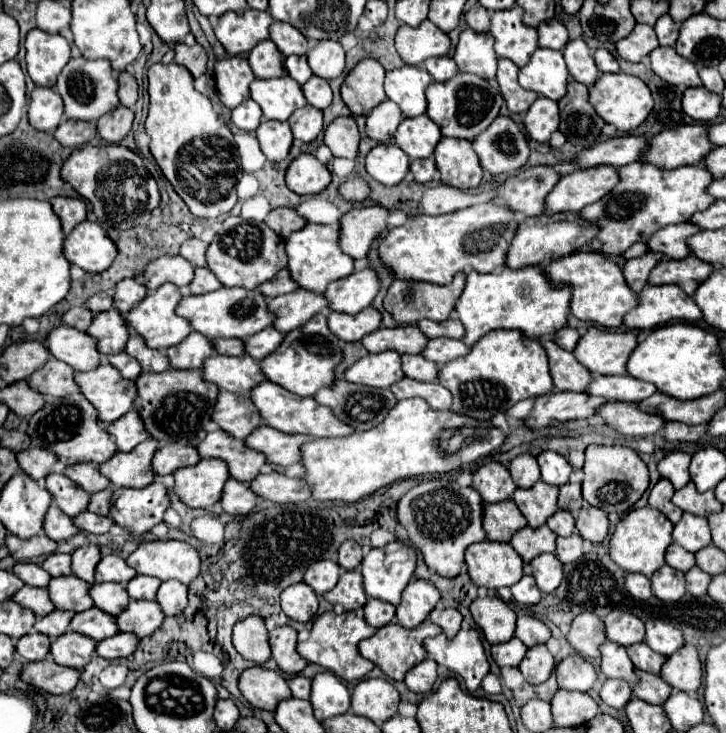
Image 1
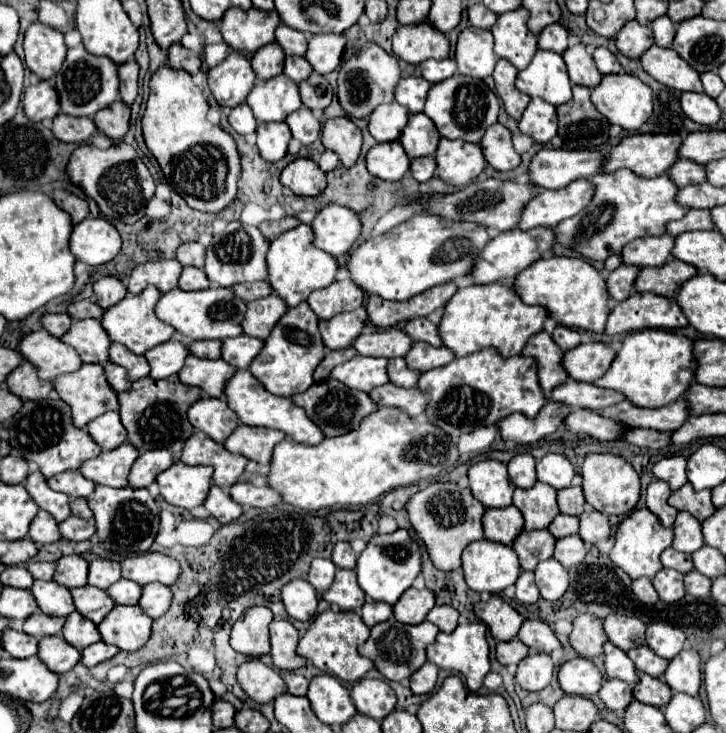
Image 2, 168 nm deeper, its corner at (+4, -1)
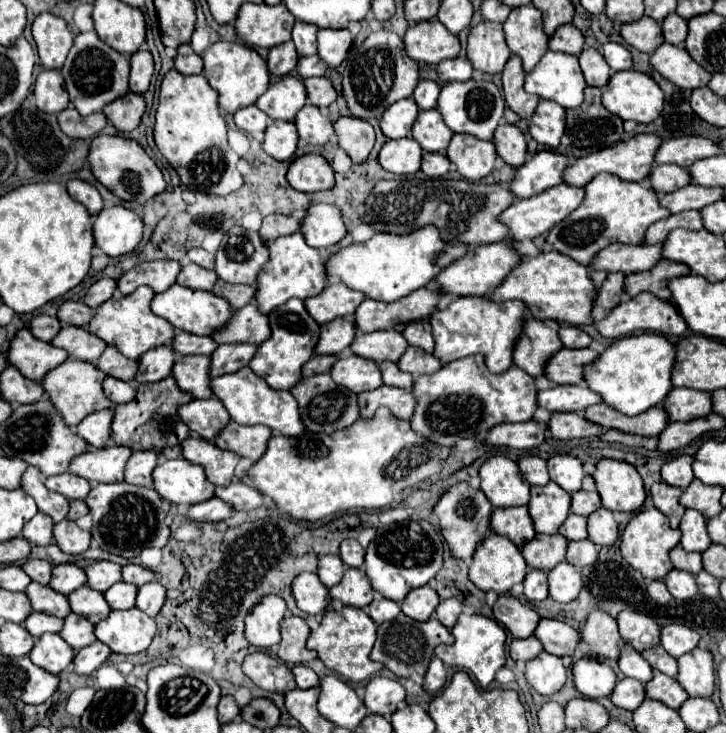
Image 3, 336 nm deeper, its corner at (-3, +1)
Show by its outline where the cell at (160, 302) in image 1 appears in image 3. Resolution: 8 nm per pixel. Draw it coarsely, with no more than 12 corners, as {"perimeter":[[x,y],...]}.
{"perimeter":[[140,286],[94,310],[86,330],[130,360],[172,344]]}

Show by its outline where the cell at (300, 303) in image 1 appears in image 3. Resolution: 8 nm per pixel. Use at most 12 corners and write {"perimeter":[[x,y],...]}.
{"perimeter":[[246,304],[210,338],[218,344],[260,346],[268,316]]}

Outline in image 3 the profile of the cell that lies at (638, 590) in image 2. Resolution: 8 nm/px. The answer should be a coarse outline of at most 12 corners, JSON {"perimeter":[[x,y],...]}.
{"perimeter":[[660,580],[648,584],[650,598],[666,604],[672,598]]}

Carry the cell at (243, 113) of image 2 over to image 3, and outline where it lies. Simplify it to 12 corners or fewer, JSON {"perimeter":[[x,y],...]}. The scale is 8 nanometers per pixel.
{"perimeter":[[248,106],[234,114],[244,132],[264,132],[268,116],[260,108]]}

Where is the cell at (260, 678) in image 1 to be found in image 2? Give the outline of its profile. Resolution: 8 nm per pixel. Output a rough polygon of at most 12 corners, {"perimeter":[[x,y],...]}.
{"perimeter":[[257,658],[239,666],[237,682],[257,704],[287,692],[281,674]]}

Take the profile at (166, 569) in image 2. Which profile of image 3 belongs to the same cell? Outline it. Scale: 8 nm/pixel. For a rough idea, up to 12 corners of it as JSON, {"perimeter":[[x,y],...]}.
{"perimeter":[[128,564],[122,580],[140,588],[154,580],[148,568]]}

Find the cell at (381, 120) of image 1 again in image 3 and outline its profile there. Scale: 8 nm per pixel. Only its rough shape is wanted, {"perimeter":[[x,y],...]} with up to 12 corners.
{"perimeter":[[412,98],[386,108],[380,126],[386,138],[406,138],[418,116]]}

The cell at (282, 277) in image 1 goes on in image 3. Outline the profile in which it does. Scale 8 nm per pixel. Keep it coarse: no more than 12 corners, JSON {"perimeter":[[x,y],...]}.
{"perimeter":[[216,280],[214,294],[224,296],[232,310],[252,302],[256,290]]}

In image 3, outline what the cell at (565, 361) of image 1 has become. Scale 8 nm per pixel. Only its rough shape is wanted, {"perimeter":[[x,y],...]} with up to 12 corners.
{"perimeter":[[524,318],[514,366],[542,376],[562,348],[556,320]]}

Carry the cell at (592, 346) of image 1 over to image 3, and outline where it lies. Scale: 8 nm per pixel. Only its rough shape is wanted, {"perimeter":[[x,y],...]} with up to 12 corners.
{"perimeter":[[560,348],[544,366],[554,384],[586,384],[590,348]]}

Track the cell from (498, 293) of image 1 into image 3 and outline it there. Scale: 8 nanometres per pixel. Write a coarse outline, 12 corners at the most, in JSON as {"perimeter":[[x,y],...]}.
{"perimeter":[[462,296],[430,316],[434,356],[512,366],[526,306]]}

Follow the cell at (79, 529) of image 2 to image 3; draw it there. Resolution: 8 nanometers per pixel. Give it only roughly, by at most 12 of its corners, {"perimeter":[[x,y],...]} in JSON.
{"perimeter":[[72,520],[54,524],[54,542],[64,554],[82,554],[90,532]]}

